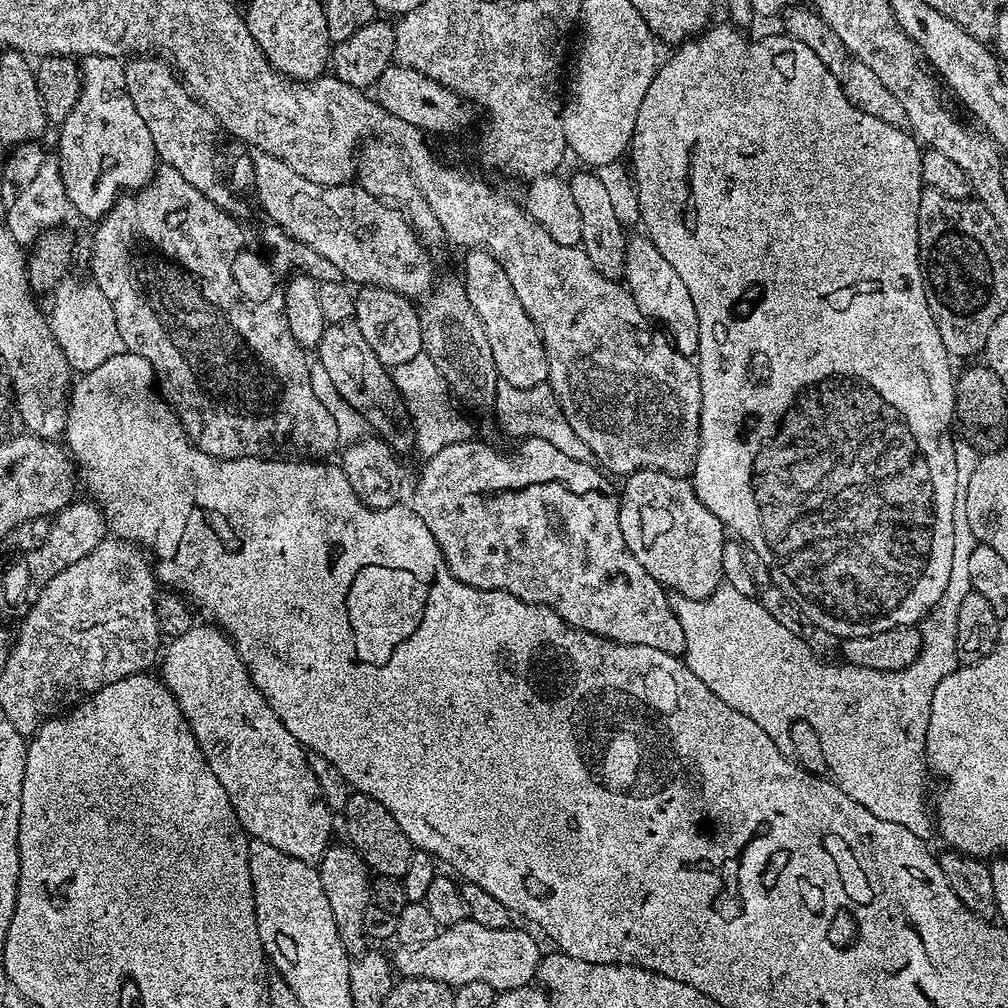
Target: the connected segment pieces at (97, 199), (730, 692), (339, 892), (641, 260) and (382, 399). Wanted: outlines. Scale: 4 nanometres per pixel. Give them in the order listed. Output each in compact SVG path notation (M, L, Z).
M85 56L78 64L78 81L80 80L80 97L76 105L68 112L64 125L60 128L60 177L64 183L64 193L68 195L68 203L77 208L91 222L99 221L117 203L123 188L139 190L151 181L157 167L156 147L150 138L150 130L146 130L146 122L142 122L138 110L134 110L134 102L130 102L126 94L125 61L115 56Z
M962 438L953 443L952 449L954 470L958 470L958 486L954 494L954 562L950 566L950 582L942 598L938 598L936 605L920 621L918 627L924 645L920 657L906 666L906 670L866 670L854 668L847 662L840 663L838 668L832 664L823 664L818 657L812 656L803 638L795 636L770 609L763 608L756 598L730 586L720 586L705 600L676 598L671 601L672 610L682 624L682 659L689 671L698 674L698 678L702 678L702 682L706 682L706 686L710 686L710 690L714 690L714 694L726 702L726 706L734 706L734 710L754 718L754 722L765 723L764 704L772 704L778 715L785 716L785 721L810 722L810 726L818 730L818 738L822 738L822 746L828 756L828 772L836 785L850 798L854 798L858 806L870 810L874 818L898 822L898 826L906 826L906 830L923 841L929 839L928 831L931 833L934 828L930 804L924 801L924 747L930 722L930 702L938 682L942 682L942 678L946 678L958 666L958 606L962 606L966 594L972 591L970 554L974 554L978 543L970 530L970 522L966 522L966 486L970 486L970 474L974 474L978 453L974 446Z
M347 842L333 843L318 861L318 871L322 890L326 890L326 902L330 902L330 914L334 914L334 926L338 926L338 938L342 938L342 946L348 951L349 957L359 956L366 948L364 935L364 918L366 910L372 904L372 885L370 883L370 869L355 848Z
M646 234L629 235L624 245L623 283L634 298L638 310L647 320L659 326L684 356L695 357L698 350L698 314L694 314L694 301L690 299L690 290L678 278L678 270L658 254L658 246Z
M354 322L347 324L328 324L318 345L318 361L326 368L330 379L337 387L338 394L350 407L362 410L367 427L372 427L377 437L392 449L393 453L413 451L414 435L412 417L408 413L393 373L370 350L362 330Z

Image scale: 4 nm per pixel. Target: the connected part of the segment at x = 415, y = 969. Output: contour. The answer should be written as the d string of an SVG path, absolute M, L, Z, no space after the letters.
M465 918L454 926L437 931L435 938L426 942L426 946L413 952L400 950L397 953L394 956L394 968L401 977L417 976L449 986L486 982L486 986L502 993L533 983L540 967L542 949L536 945L535 938L523 932L519 926L490 930Z

